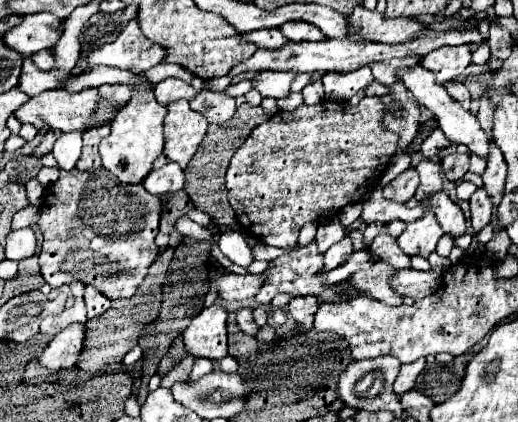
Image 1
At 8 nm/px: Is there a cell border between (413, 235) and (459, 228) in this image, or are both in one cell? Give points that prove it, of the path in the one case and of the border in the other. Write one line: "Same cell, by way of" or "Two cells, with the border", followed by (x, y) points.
Two cells, with the border (432, 194), (430, 206), (434, 211), (434, 217), (437, 219), (439, 225), (441, 225), (442, 230), (444, 232)

